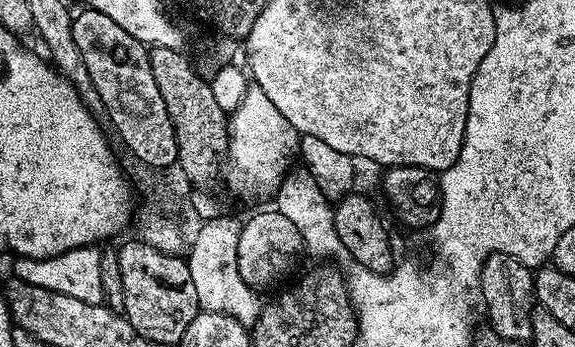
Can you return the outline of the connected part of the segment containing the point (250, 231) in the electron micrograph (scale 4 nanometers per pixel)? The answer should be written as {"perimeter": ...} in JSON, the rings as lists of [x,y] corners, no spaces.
{"perimeter":[[[275,210],[257,212],[246,224],[240,225],[237,234],[237,265],[239,274],[247,287],[254,290],[273,288],[293,272],[297,259],[303,256],[303,245],[299,230],[291,218],[283,218]]]}

